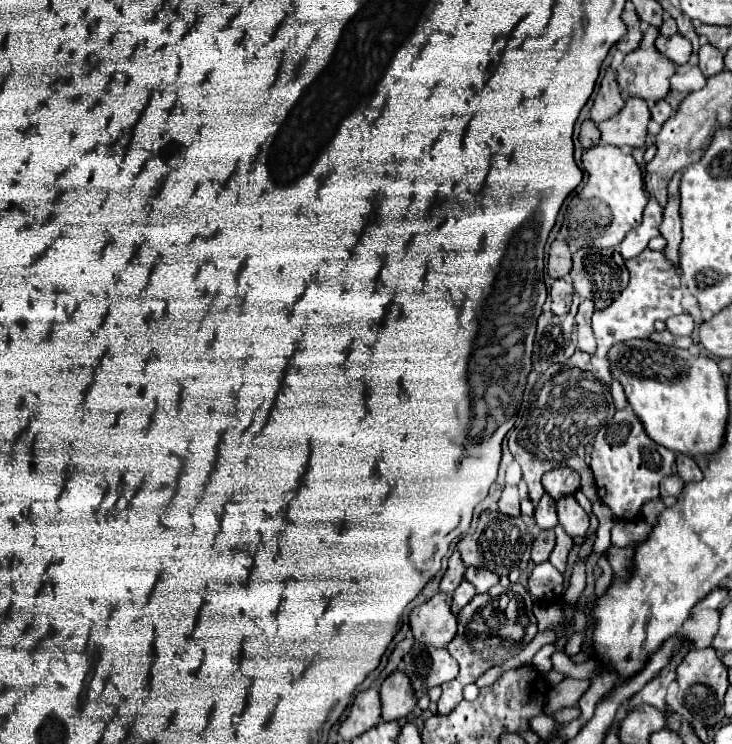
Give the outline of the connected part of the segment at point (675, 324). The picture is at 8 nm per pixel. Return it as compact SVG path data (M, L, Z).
M679 314L679 316L671 316L667 320L667 330L673 336L689 336L693 332L693 318L689 314Z

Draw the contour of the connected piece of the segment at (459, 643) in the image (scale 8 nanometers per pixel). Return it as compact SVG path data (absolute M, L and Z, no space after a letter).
M497 584L485 594L477 594L457 616L459 630L457 630L457 636L449 642L447 650L459 662L461 670L457 678L441 684L443 694L437 702L437 714L449 714L463 700L461 692L467 684L475 682L489 668L501 666L505 660L517 656L535 638L537 620L533 614L531 594L527 592L525 586L511 584L505 588Z

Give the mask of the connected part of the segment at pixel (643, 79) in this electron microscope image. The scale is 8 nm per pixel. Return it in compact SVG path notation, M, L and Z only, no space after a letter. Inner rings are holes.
M649 26L635 52L629 52L617 68L617 82L629 96L643 100L663 100L669 92L669 78L675 74L675 64L667 60L657 48L655 38L659 30Z

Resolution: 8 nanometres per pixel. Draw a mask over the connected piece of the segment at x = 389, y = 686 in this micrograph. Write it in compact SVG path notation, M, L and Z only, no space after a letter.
M403 670L391 672L381 684L381 716L385 720L399 720L413 712L417 704L411 680Z

